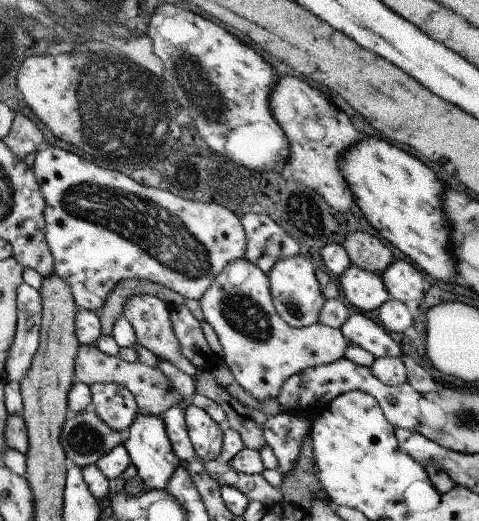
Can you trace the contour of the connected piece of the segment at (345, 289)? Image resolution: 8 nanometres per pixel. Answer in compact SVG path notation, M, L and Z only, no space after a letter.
M354 264L338 278L338 281L342 296L362 314L378 309L390 298L381 276L360 269Z

